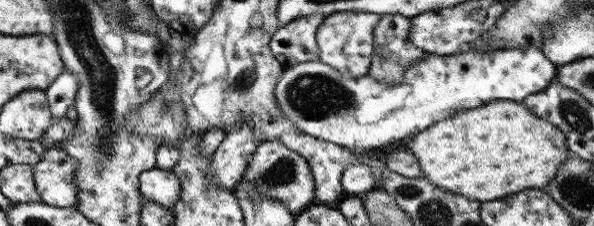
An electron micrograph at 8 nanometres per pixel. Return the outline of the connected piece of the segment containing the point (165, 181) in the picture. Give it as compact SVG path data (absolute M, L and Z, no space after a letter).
M157 166L149 171L141 172L140 193L143 200L152 200L172 209L181 198L181 181L171 170Z

